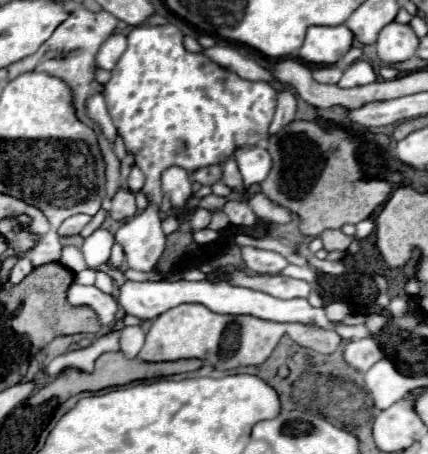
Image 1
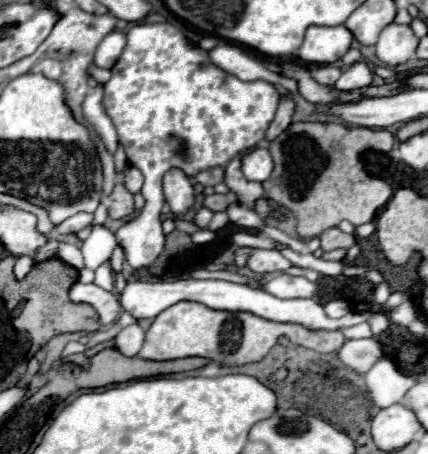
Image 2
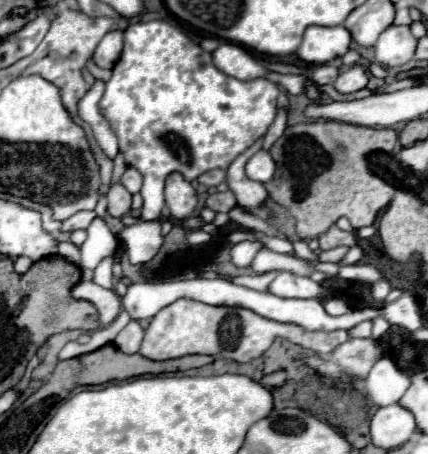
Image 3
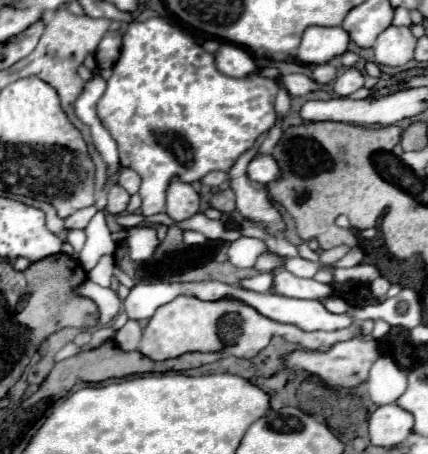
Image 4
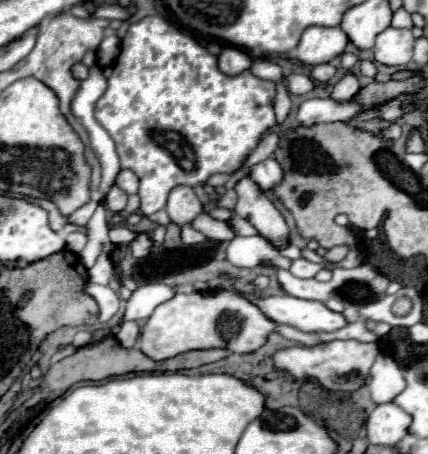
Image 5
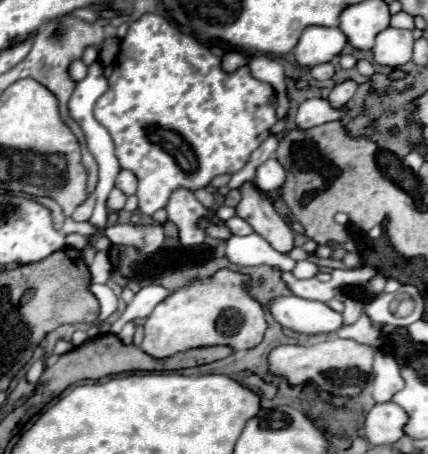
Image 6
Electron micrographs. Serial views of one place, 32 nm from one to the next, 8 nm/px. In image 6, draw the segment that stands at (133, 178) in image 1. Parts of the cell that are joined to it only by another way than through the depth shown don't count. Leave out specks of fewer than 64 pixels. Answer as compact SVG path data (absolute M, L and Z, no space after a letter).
M120 170L118 178L116 178L116 188L120 188L124 194L134 194L138 188L138 180L130 170Z

